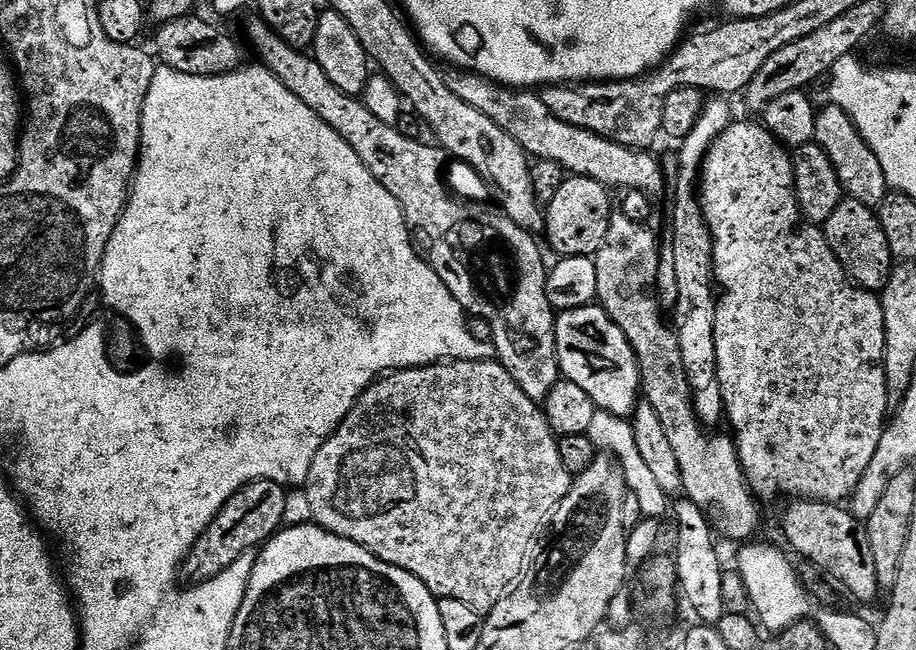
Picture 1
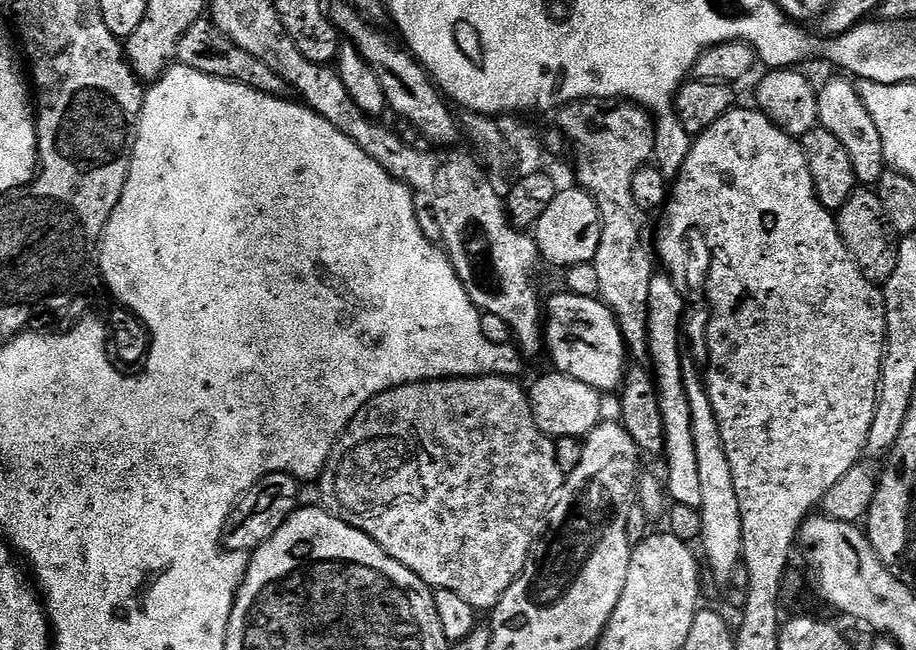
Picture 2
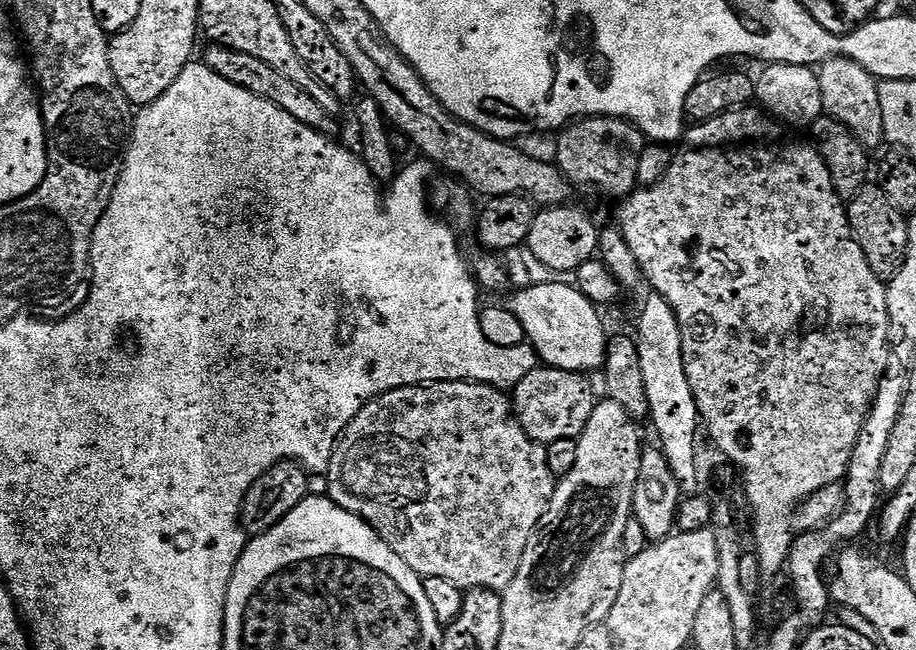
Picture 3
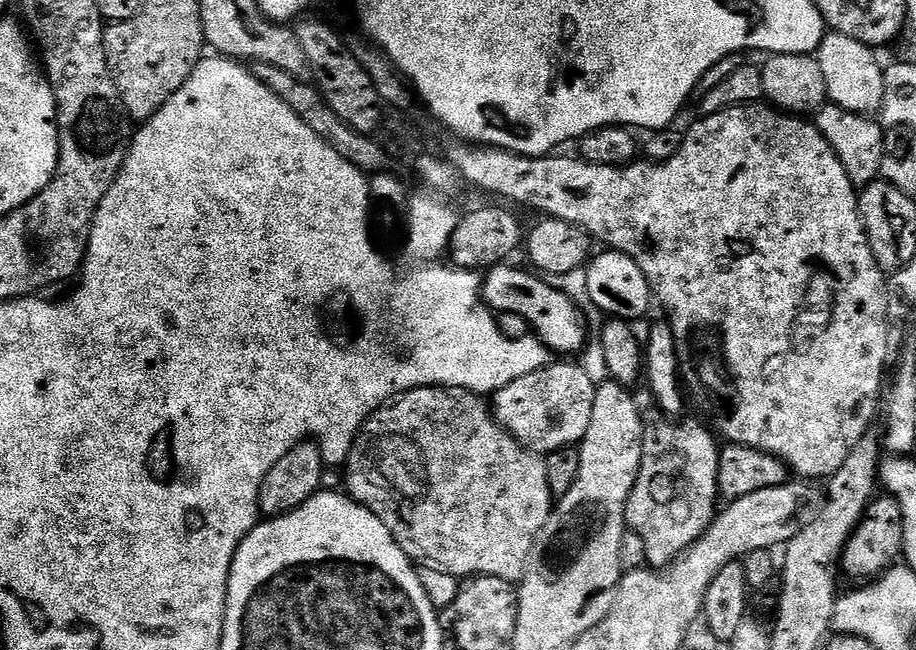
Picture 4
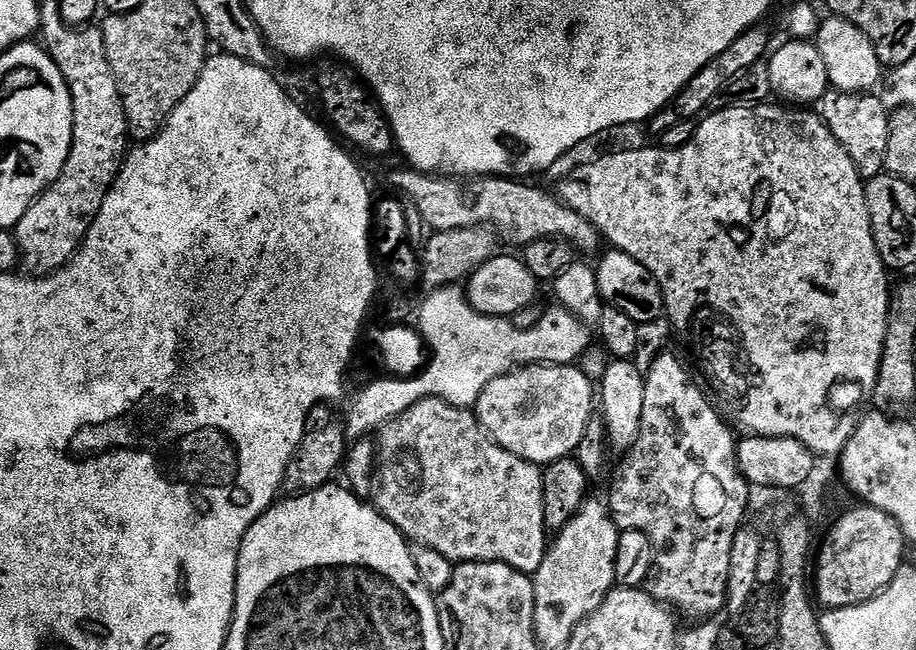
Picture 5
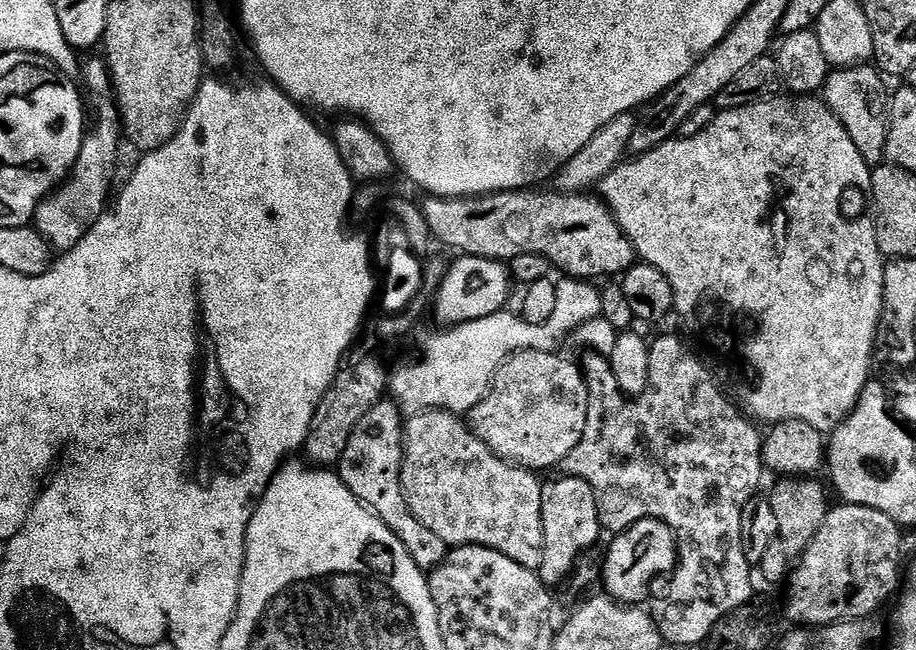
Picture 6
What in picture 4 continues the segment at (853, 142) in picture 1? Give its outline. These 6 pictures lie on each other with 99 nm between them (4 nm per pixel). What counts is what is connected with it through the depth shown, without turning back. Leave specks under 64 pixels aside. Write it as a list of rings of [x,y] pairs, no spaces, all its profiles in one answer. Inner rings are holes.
[[[829,31],[817,46],[814,55],[818,66],[822,66],[822,78],[826,78],[826,90],[831,103],[842,106],[842,110],[850,110],[859,116],[872,116],[879,113],[884,101],[884,68],[876,61],[877,53],[873,49],[854,38],[846,38],[846,34]]]

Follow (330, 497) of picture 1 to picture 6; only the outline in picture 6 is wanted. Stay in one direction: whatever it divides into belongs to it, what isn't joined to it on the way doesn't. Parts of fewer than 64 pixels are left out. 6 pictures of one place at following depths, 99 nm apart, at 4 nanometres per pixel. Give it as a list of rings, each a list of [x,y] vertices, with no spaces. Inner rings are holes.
[[[430,408],[427,412],[417,412],[407,417],[404,426],[404,457],[402,458],[402,470],[400,471],[400,485],[404,491],[406,502],[410,506],[410,510],[414,514],[414,518],[418,518],[418,522],[422,522],[422,526],[434,530],[434,534],[438,534],[438,538],[442,538],[442,542],[446,542],[450,546],[458,544],[478,544],[498,550],[502,554],[506,554],[506,558],[514,558],[514,562],[518,562],[522,566],[538,570],[542,566],[542,550],[544,549],[544,539],[542,538],[542,480],[535,471],[527,468],[521,468],[518,464],[510,464],[503,460],[498,454],[494,454],[490,450],[490,446],[486,446],[486,442],[482,442],[475,434],[472,433],[471,427],[467,423],[464,424],[459,415],[454,412],[443,412],[440,408]]]

